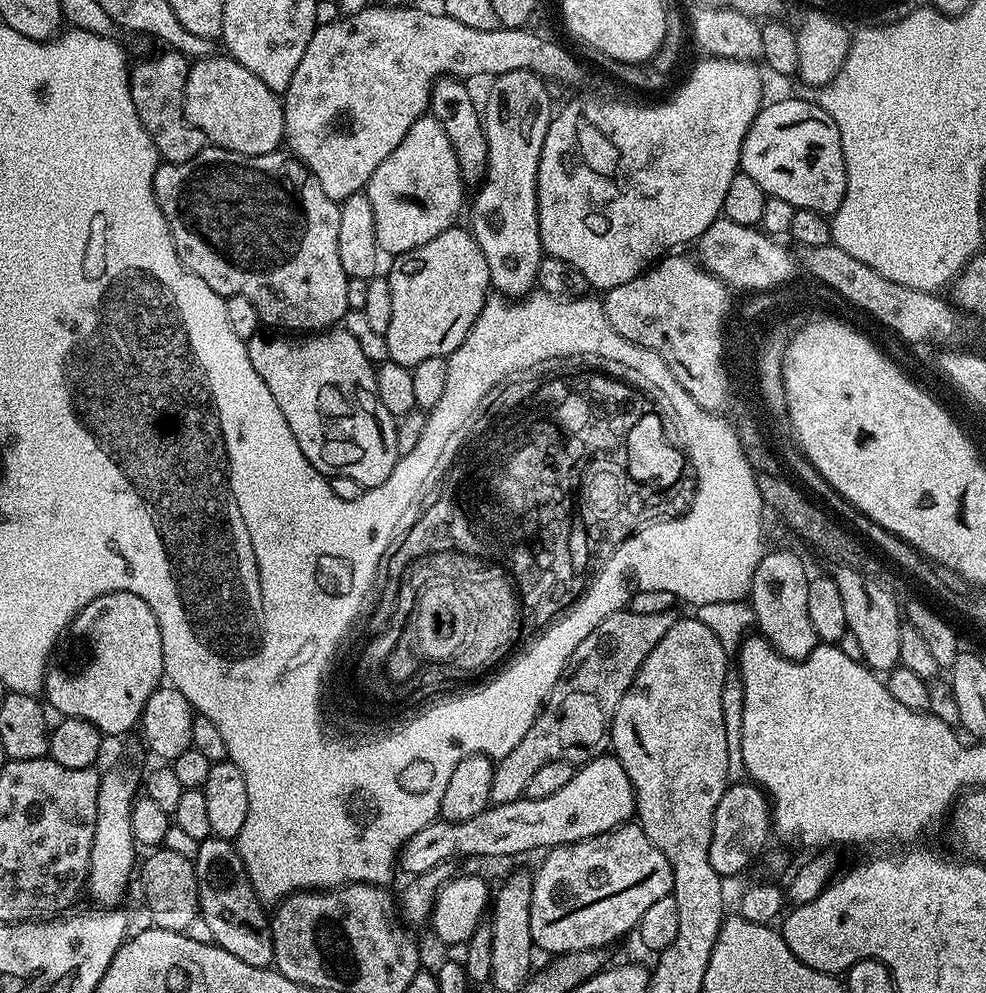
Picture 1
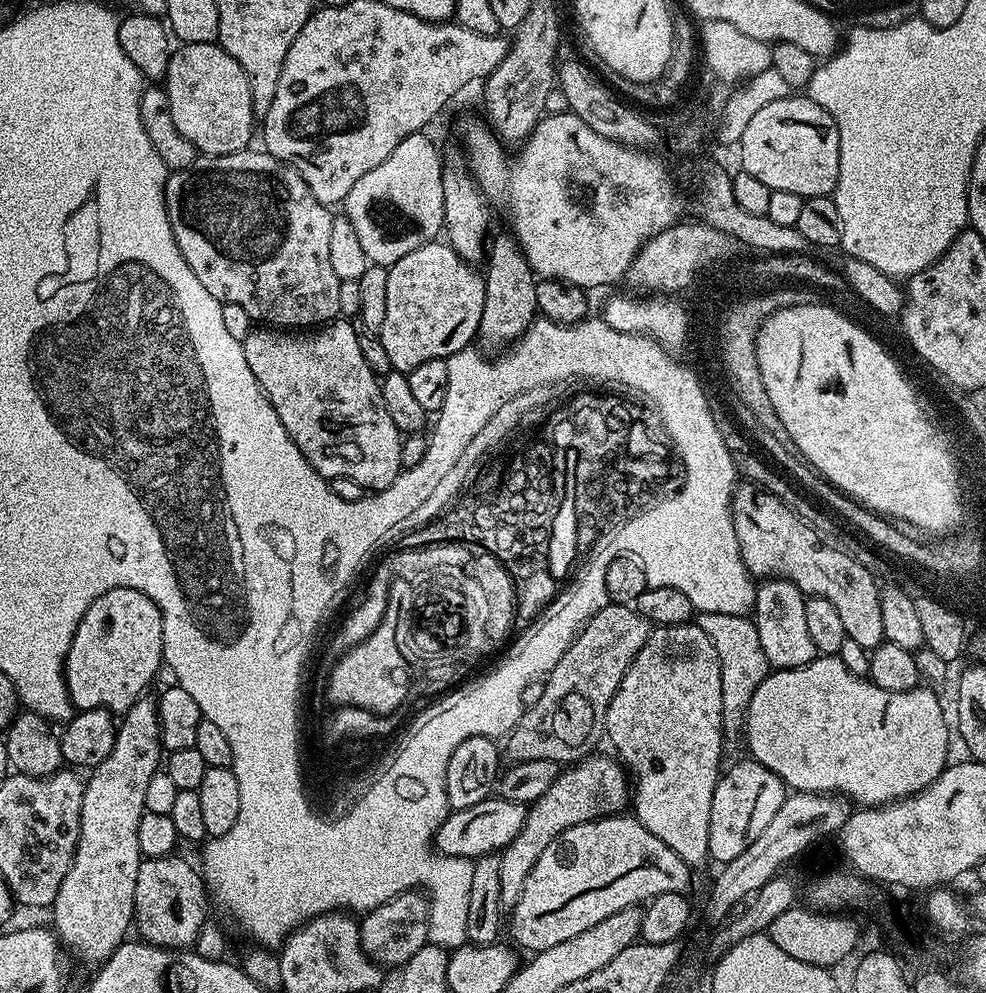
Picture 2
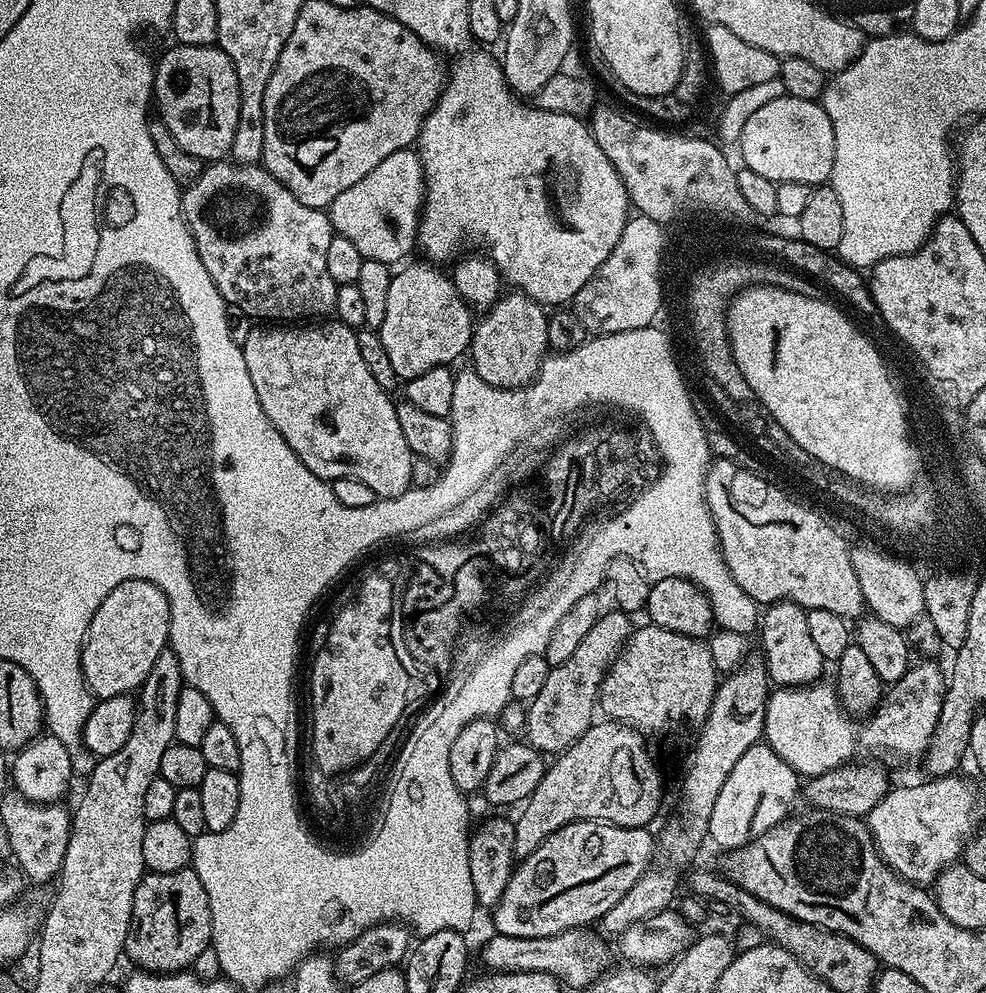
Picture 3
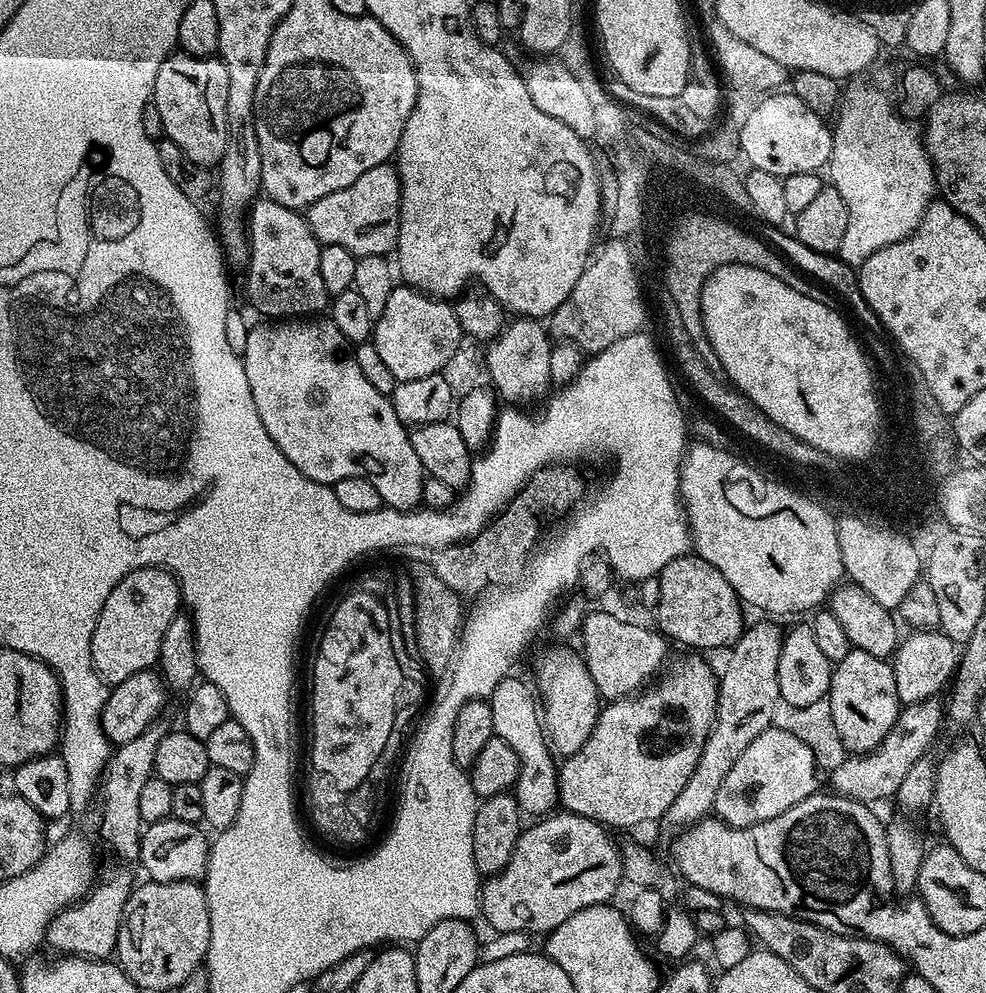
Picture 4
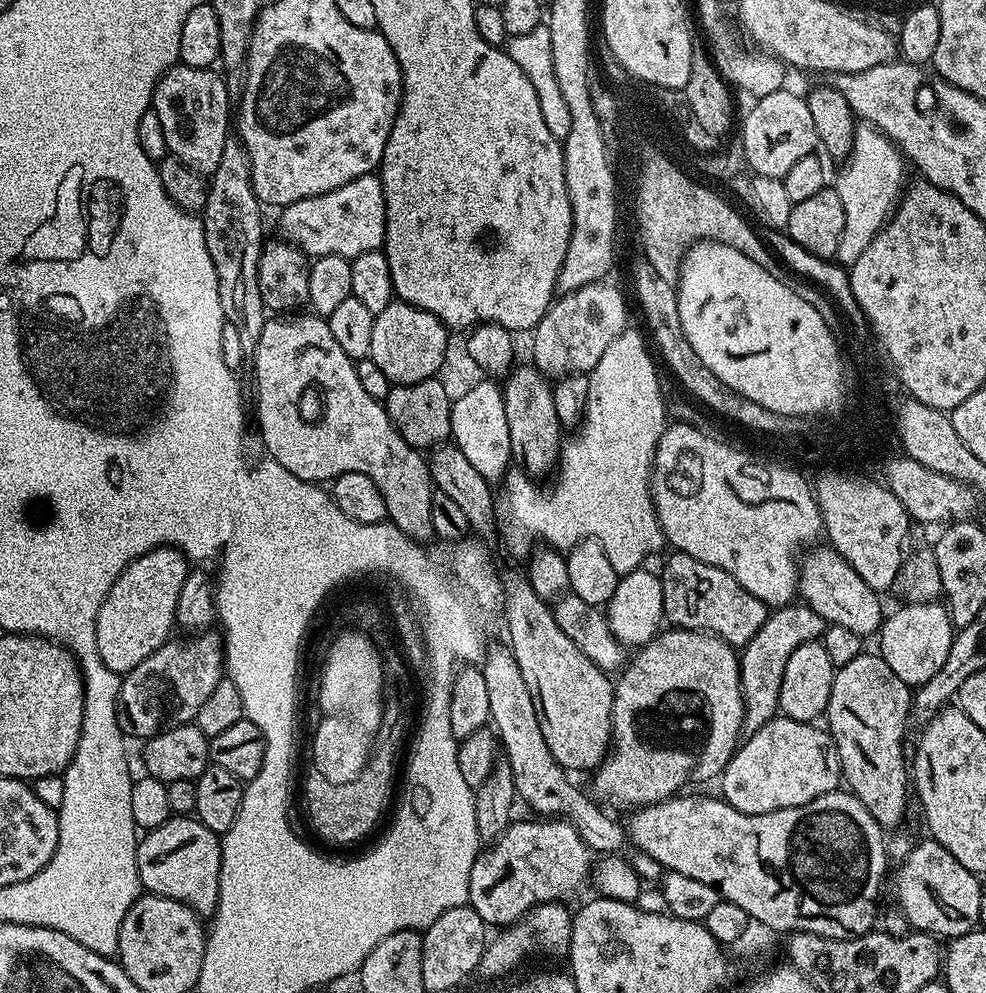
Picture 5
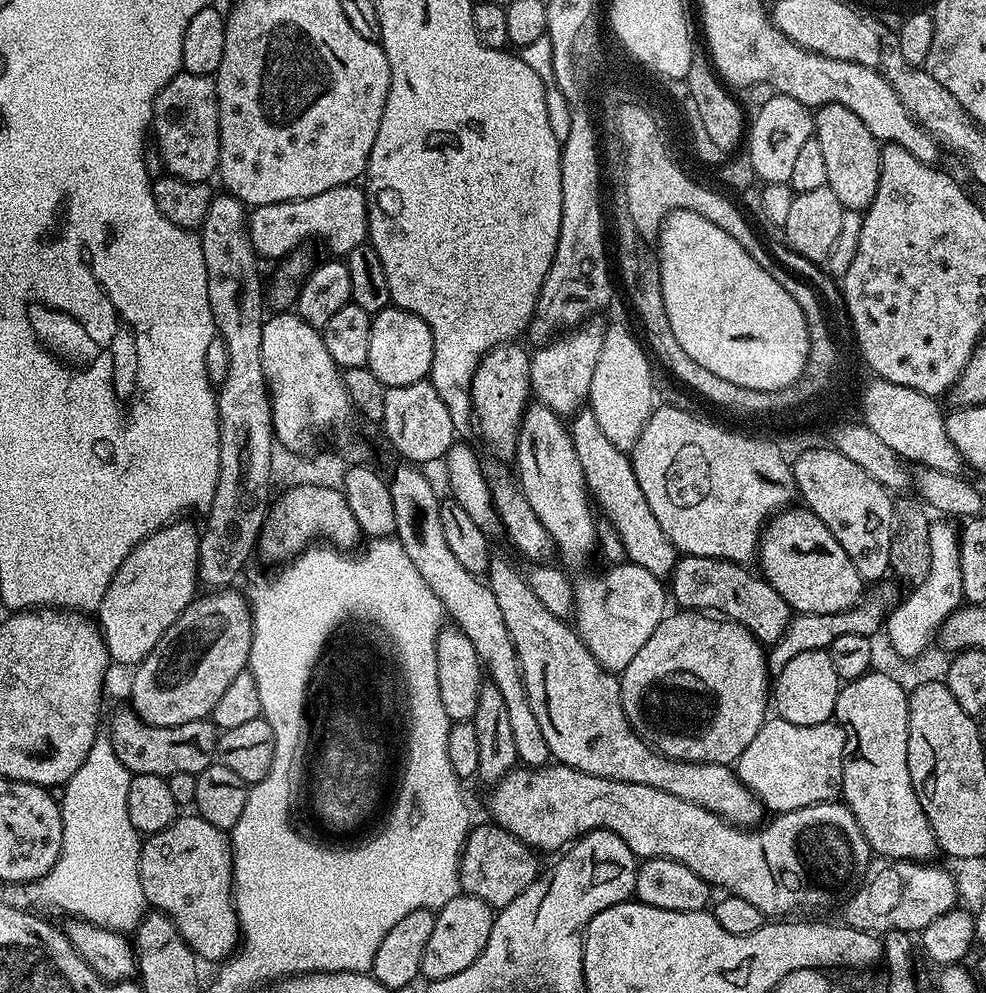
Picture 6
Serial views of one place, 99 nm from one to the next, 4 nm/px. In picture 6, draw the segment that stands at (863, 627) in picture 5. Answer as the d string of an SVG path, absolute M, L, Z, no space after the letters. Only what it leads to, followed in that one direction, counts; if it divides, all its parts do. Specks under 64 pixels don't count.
M799 507L777 515L763 529L758 549L759 571L782 594L793 613L838 614L852 608L865 595L865 580L854 570L850 554L838 546L838 538L807 507Z

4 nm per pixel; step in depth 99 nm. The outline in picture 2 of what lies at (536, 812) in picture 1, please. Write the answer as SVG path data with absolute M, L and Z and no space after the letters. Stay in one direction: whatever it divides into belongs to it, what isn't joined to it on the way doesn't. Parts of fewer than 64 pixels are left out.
M489 798L475 806L449 811L442 826L436 831L435 851L441 856L466 858L471 861L478 856L499 854L514 842L514 838L518 838L518 830L522 830L527 817L528 808L525 805L503 798Z

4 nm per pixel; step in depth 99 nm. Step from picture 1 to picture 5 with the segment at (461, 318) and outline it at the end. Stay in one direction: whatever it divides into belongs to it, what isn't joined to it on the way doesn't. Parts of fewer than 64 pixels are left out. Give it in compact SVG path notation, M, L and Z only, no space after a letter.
M399 298L376 315L374 335L370 341L370 359L378 362L382 374L393 385L413 384L433 379L442 365L450 343L450 329L434 314L416 308Z

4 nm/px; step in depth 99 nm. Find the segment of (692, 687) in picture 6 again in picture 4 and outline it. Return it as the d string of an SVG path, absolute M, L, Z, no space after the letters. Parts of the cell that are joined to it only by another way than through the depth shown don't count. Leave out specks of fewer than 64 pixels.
M684 655L688 656L681 660L673 659L667 665L666 671L659 677L660 684L653 683L639 694L623 696L621 700L605 703L601 707L600 717L596 719L594 730L590 738L586 738L582 750L563 757L556 773L556 795L563 811L585 816L609 829L617 830L636 828L651 820L659 821L666 810L670 810L670 802L682 794L686 778L690 778L690 774L694 774L694 766L698 766L702 746L716 720L720 689L717 673L712 673L711 666L700 657L703 655Z

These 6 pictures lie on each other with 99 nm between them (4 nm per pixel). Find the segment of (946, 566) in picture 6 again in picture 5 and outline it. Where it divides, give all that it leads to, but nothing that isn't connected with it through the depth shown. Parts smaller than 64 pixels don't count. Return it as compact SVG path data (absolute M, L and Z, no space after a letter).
M943 603L907 604L898 607L897 612L889 611L885 615L878 633L880 648L878 655L910 686L919 686L930 682L938 670L942 670L942 662L950 654L954 625L948 616L948 609Z

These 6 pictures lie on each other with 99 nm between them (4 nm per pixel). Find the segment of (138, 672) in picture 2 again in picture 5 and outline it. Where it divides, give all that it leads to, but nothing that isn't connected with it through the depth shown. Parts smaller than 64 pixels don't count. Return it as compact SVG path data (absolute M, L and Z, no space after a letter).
M171 546L150 550L122 570L118 582L110 586L102 610L98 610L98 654L110 670L126 674L168 643L176 624L178 594L182 594L182 582L189 571L188 557Z

